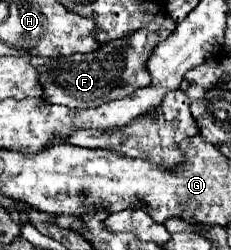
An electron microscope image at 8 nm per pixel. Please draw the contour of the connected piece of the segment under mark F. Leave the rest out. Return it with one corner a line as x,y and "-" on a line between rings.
141,29
133,35
127,35
117,41
105,43
101,49
93,53
75,53
69,57
57,57
49,67
39,67
39,83
43,85
43,99
51,105
65,105
71,109
89,109
95,105
103,105
113,99
129,97
135,89
147,87
151,77
145,69
147,57
151,57
155,45
167,35
167,29
151,31

